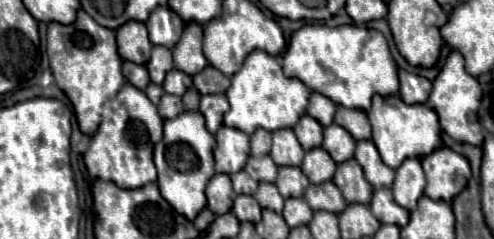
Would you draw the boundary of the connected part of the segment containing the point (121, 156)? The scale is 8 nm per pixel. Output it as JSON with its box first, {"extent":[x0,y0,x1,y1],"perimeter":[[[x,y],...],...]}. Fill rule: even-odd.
{"extent":[84,83,162,189],"perimeter":[[[126,83],[122,91],[104,103],[102,121],[98,131],[92,135],[90,145],[84,153],[84,163],[90,177],[104,181],[114,181],[118,187],[136,189],[146,183],[156,181],[156,167],[152,161],[154,145],[162,139],[162,117],[156,111],[156,105],[138,91],[134,85]]]}

